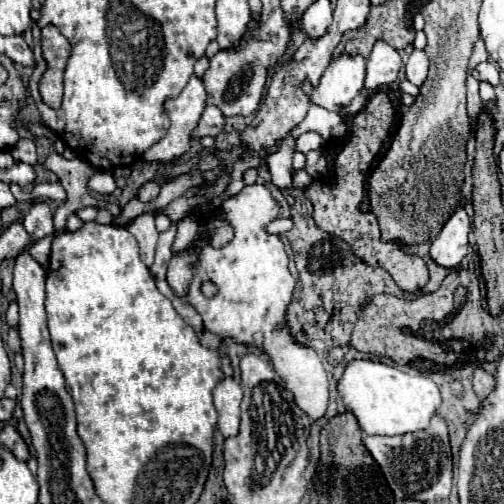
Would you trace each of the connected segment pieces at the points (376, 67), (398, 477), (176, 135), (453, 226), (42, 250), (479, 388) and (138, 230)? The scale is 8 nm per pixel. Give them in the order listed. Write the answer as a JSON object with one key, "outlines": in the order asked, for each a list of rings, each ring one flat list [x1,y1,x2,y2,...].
{"outlines":[[[378,40,370,52,370,58,366,62,366,84,364,90,348,104,348,106,340,106,338,112,342,116,346,114,356,114,360,112,360,108,364,108,368,96,378,90,384,84,390,84,396,80,398,70,402,66,402,58,398,54,396,48,392,48,390,44,386,44,384,40]],[[434,414,430,420,430,426,426,430,418,430,412,434,402,434,402,436,364,436,362,444,370,452,370,456,376,460,380,466,388,486,392,488,394,496,398,500,420,500,420,502,434,502,434,500,446,500,450,496,452,488,452,452,450,452,450,442,448,442,448,426,444,416]],[[192,76,180,96,168,100,166,112,170,116,170,130,168,134,156,142,146,154,144,160,148,162,170,162,176,156,188,152,192,142,192,132,200,120,200,114,206,106,206,92,200,78]],[[458,208,452,214,452,218,444,224,436,240,432,242,430,254,436,260,436,264,446,266,446,268,458,266,468,252,470,230,472,230,472,222,466,208]],[[48,236,48,238,42,238,42,240,34,242,34,244,32,244,32,248,30,248,30,252,32,252,34,260,36,260,36,262,40,262,42,266,46,266,46,264,48,264,50,244,52,244,52,236]],[[476,368,476,374,474,374,474,390,478,392,480,400,492,390,492,384,494,384,492,374,486,374,482,368]],[[152,214,138,216,136,220,132,220,128,230,132,232,132,236,140,244,140,258,142,258,142,262,146,266,152,266,154,250,156,250,156,242,158,242,158,230,154,226,154,216]]]}

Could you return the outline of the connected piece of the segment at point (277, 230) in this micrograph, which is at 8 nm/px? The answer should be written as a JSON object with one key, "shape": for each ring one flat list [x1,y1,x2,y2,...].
{"shape":[[276,218,276,220,268,226,268,232,272,232,272,234,284,234,284,232,288,232,292,226,294,226,292,218]]}

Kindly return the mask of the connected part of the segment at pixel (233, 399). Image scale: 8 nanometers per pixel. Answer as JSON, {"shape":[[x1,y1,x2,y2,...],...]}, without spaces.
{"shape":[[224,378,214,388,214,406,220,414,218,430,224,436,236,436,240,426,240,402,242,402,242,386,234,378]]}

